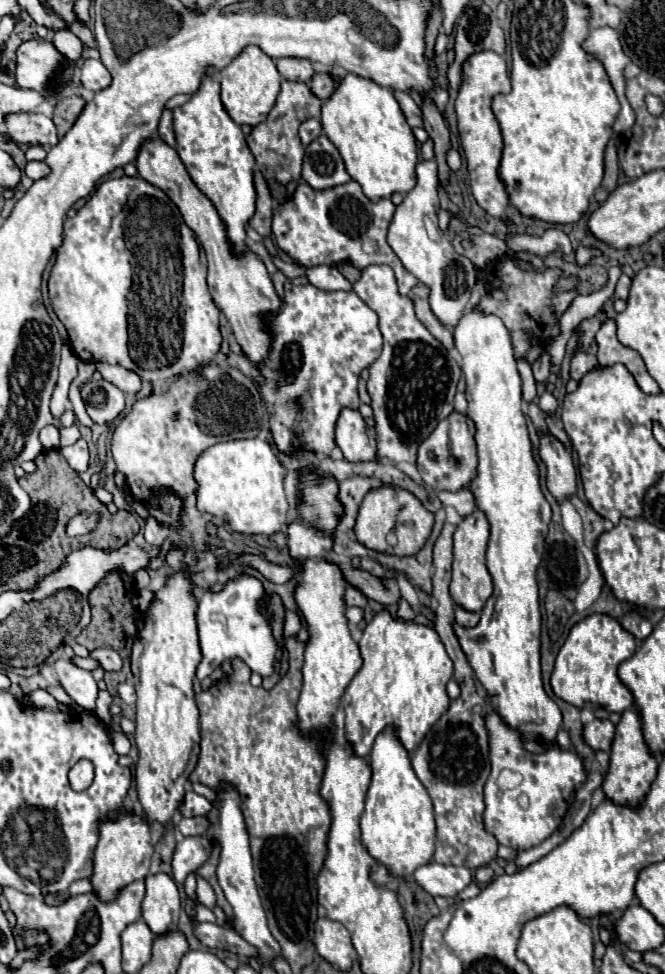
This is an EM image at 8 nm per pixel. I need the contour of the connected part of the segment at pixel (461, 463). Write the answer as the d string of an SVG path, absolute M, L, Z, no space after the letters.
M452 412L444 418L436 430L424 440L418 448L418 472L424 478L424 484L436 490L456 492L468 486L472 472L476 472L476 448L472 448L472 420L466 414Z

